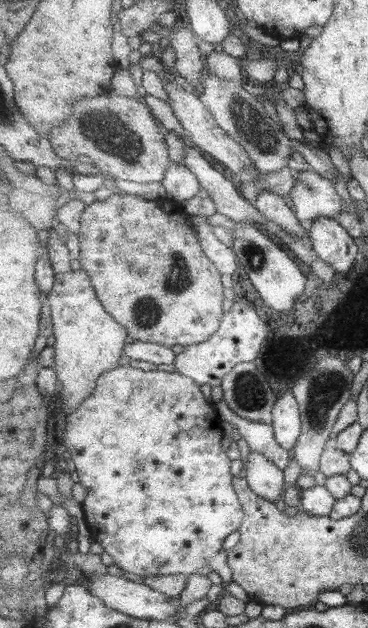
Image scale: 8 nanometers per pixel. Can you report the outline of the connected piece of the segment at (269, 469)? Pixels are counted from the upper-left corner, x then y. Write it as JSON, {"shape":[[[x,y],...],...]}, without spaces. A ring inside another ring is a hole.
{"shape":[[[251,450],[247,457],[249,486],[260,498],[280,504],[286,488],[285,472],[266,456]]]}

